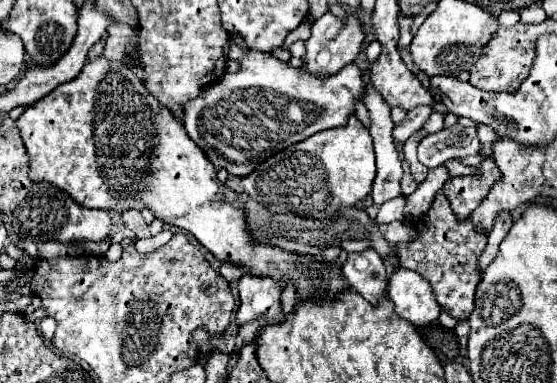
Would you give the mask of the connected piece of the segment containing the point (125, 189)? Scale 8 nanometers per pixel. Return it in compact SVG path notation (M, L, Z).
M97 57L87 59L77 79L55 87L47 97L33 103L17 119L23 143L31 157L29 177L31 181L47 181L67 191L77 203L93 209L107 209L121 213L121 209L151 209L151 213L173 227L185 229L197 237L197 241L211 251L219 261L231 261L245 267L253 275L269 275L275 281L295 283L299 297L309 295L337 295L349 287L343 277L341 263L325 263L321 257L293 255L277 247L265 247L253 243L247 231L245 209L239 195L227 189L217 179L217 169L203 155L203 151L189 139L183 123L171 115L133 75L133 69L125 63L113 63L113 59Z

